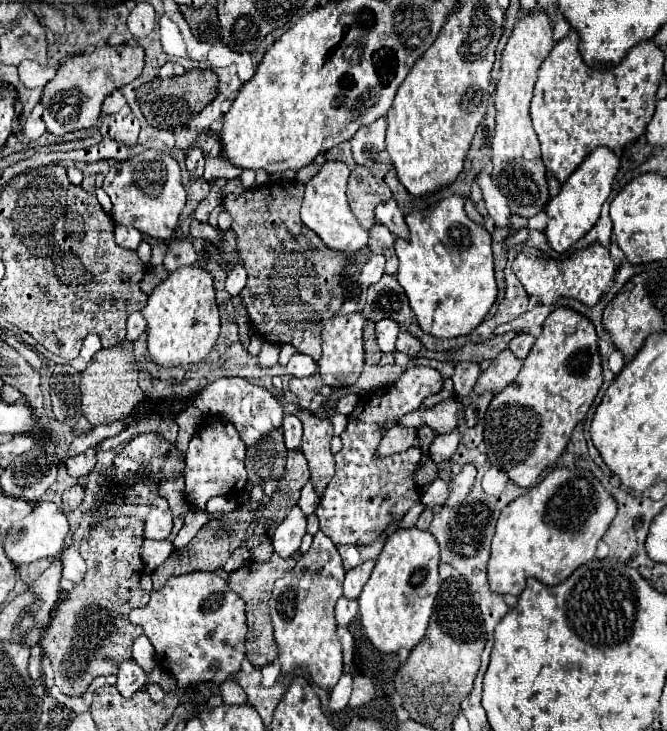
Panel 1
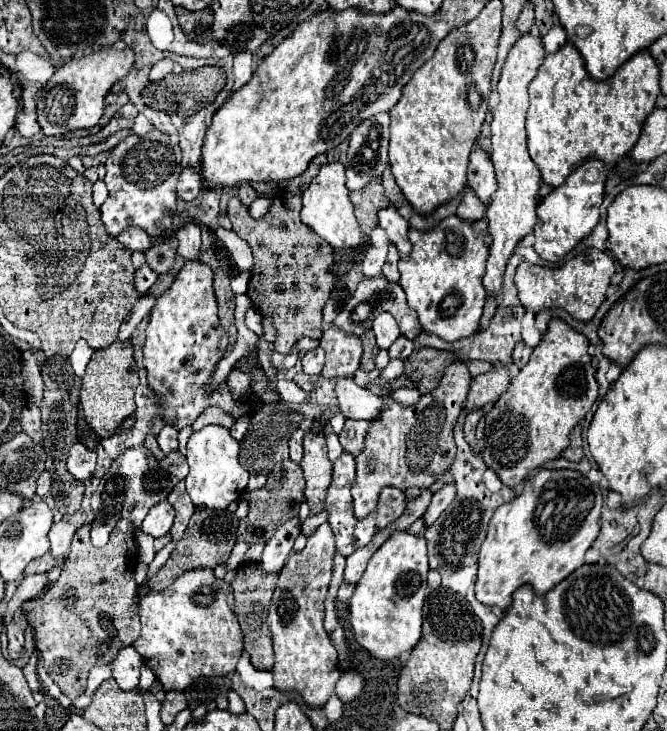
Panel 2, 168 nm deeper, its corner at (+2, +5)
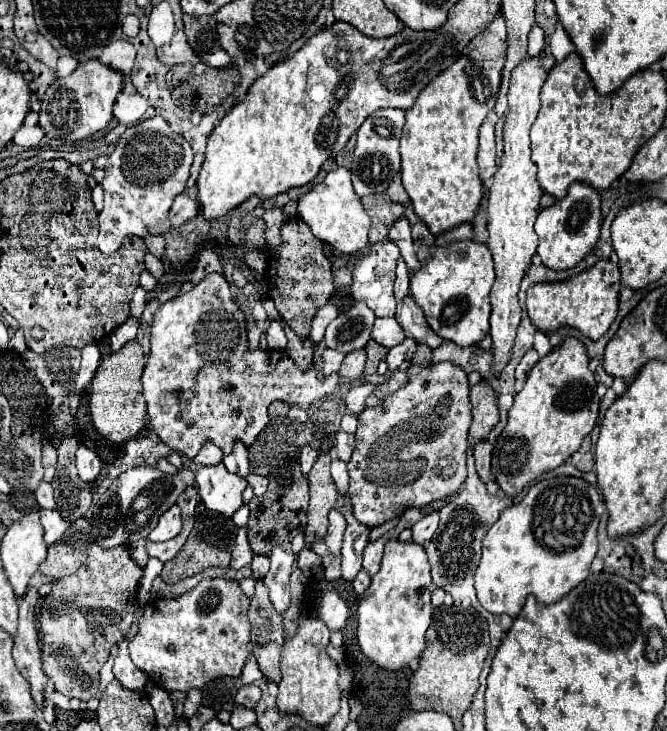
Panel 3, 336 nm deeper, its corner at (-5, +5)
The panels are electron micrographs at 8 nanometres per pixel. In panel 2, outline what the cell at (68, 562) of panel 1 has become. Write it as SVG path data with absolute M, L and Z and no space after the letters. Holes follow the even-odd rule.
M58 520L58 522L52 524L52 530L48 532L48 538L50 538L50 552L52 552L52 556L56 556L56 558L64 558L64 556L68 554L74 532L76 532L74 524L70 524L70 522L66 522L66 520Z

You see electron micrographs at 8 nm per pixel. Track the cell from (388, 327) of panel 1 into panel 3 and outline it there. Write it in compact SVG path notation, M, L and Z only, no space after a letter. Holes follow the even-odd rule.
M377 318L371 330L371 338L385 348L393 348L405 340L405 332L395 318Z

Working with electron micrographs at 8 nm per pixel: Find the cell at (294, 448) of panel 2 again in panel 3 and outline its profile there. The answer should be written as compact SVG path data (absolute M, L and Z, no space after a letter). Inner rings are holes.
M303 446L301 448L301 470L303 470L303 474L309 474L315 458L317 458L317 450L313 446Z

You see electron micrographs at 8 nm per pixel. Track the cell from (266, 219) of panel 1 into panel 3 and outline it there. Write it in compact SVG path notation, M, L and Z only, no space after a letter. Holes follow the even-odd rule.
M293 216L291 220L283 222L281 244L275 248L271 248L265 242L265 232L267 232L265 220L263 218L253 220L245 232L245 246L249 250L263 250L267 254L267 270L263 276L267 286L267 298L275 302L277 312L293 328L293 332L301 340L305 340L309 336L315 312L329 302L335 288L331 262L323 254L323 242L313 236L309 226L299 216Z

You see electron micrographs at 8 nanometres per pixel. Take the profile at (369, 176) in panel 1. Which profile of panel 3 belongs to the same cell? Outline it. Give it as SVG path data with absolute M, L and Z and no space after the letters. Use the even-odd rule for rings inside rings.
M385 192L381 194L369 194L365 198L361 198L361 204L365 208L365 212L371 218L371 230L369 230L369 242L383 242L387 240L387 232L389 232L389 224L397 218L403 216L403 206L393 202Z

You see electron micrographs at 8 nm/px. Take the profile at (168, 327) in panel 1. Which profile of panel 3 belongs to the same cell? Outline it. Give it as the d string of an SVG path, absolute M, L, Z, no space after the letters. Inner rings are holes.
M217 272L207 274L187 294L165 302L155 312L155 320L151 324L151 352L141 384L143 396L147 400L147 418L153 430L169 448L183 452L187 458L193 458L205 440L217 444L223 454L231 452L235 438L241 438L249 446L267 426L267 408L273 400L309 408L313 402L335 396L341 390L341 382L323 382L313 366L305 372L299 370L285 352L247 352L243 312L233 302L227 280Z

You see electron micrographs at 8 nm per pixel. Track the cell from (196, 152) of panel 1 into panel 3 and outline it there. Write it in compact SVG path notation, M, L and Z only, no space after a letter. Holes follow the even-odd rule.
M187 192L179 194L171 206L171 222L173 226L181 226L187 220L195 218L199 212L199 200L191 198Z

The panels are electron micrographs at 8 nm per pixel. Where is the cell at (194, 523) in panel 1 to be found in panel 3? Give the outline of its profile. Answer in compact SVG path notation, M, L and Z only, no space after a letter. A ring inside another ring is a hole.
M123 640L117 646L117 658L113 664L113 674L115 678L127 688L127 690L143 690L151 680L145 672L141 672L129 658L129 642Z

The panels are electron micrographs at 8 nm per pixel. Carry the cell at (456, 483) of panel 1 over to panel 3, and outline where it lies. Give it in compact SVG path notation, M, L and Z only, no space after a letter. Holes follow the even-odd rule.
M435 510L435 512L425 514L425 516L411 528L411 530L413 530L413 542L417 542L417 544L429 542L431 536L435 534L437 526L439 526L439 512Z

